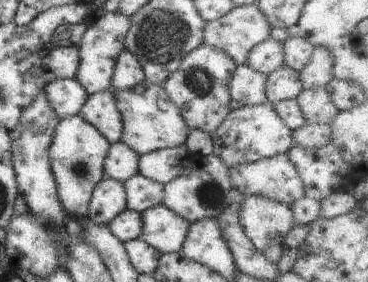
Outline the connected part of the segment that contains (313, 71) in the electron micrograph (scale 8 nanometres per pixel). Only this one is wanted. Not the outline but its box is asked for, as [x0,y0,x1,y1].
[300,48,333,90]

